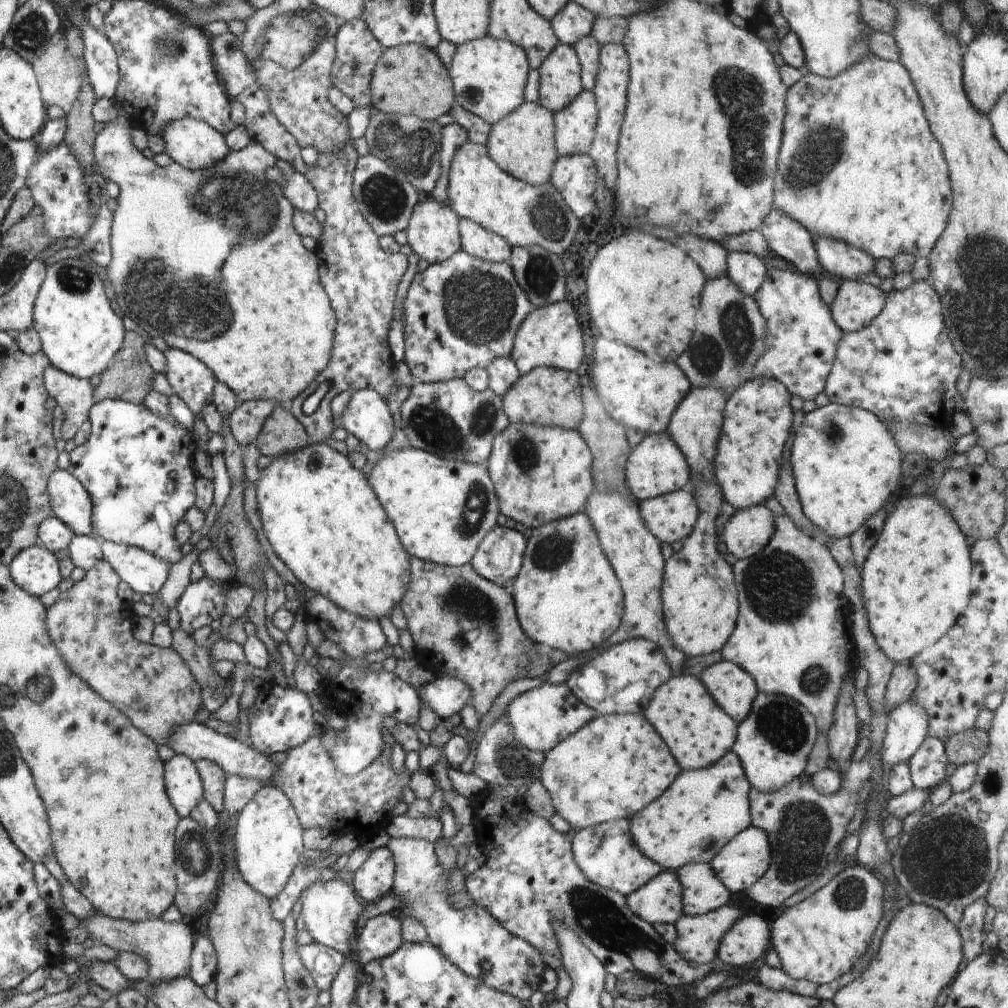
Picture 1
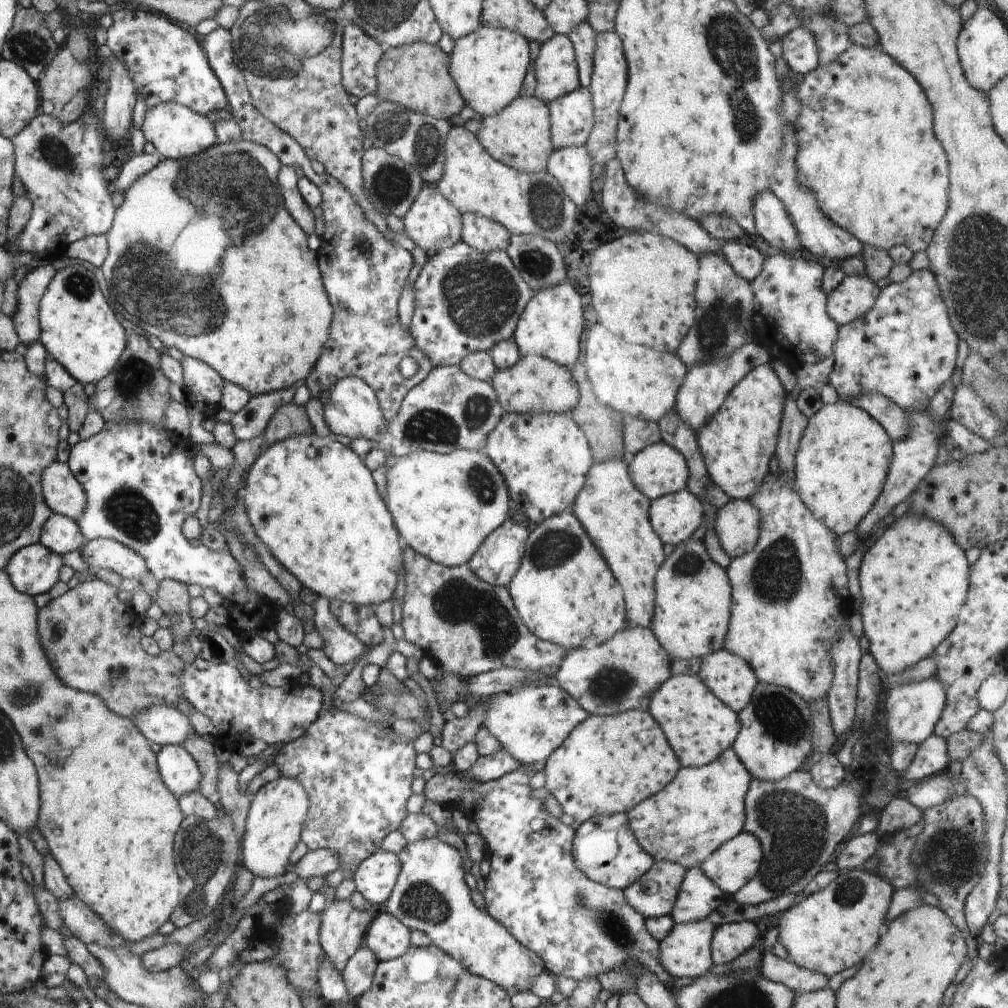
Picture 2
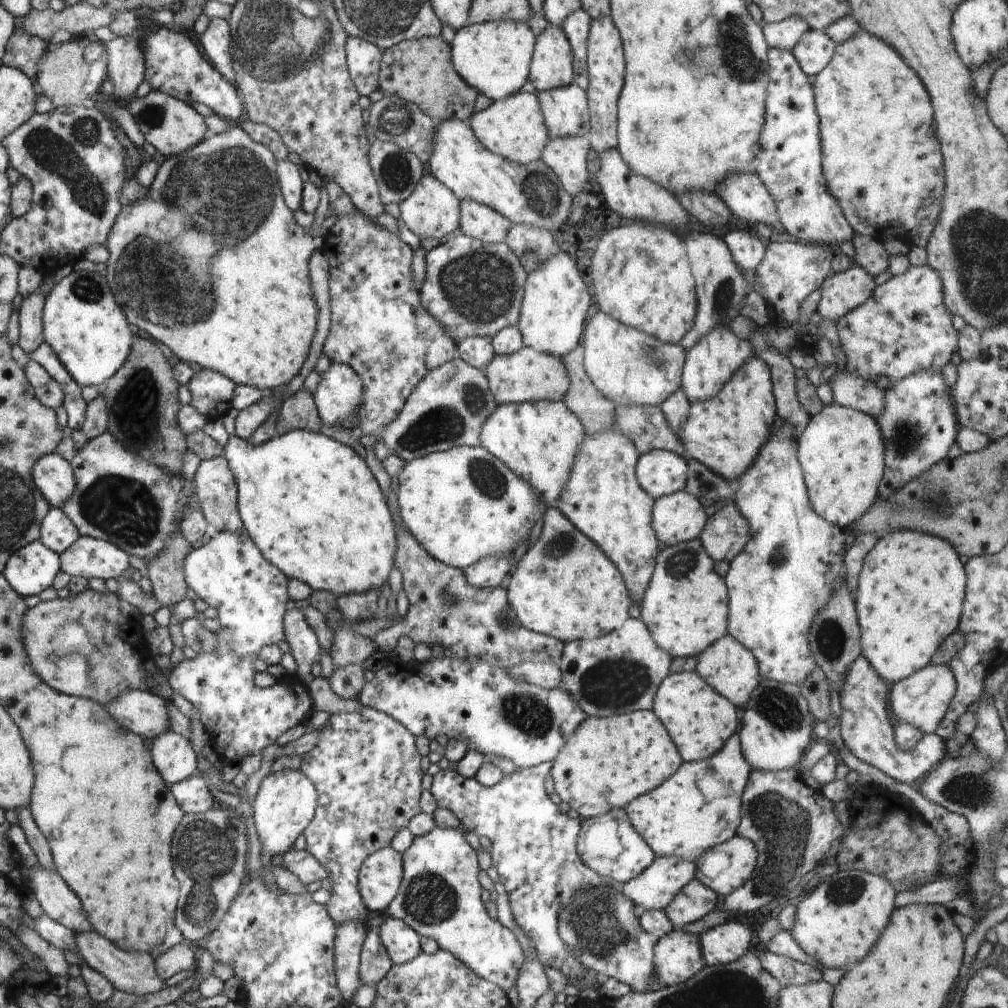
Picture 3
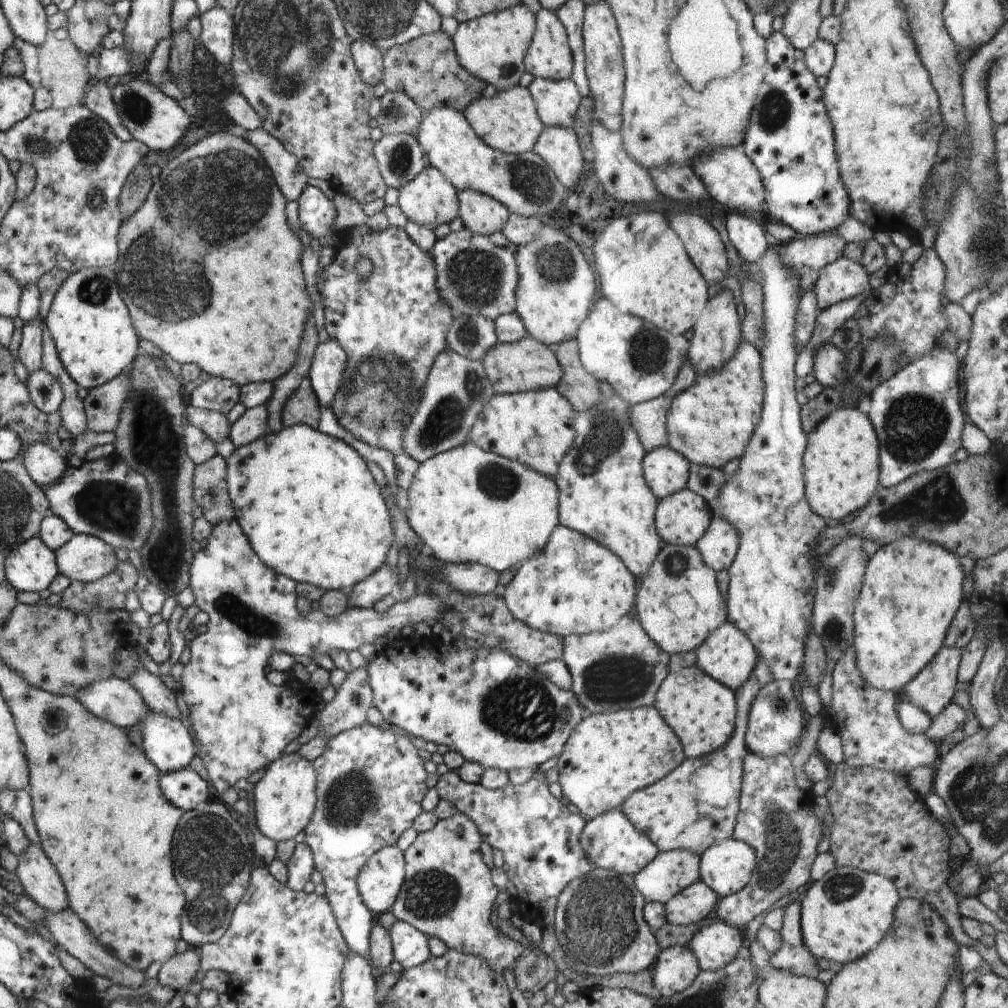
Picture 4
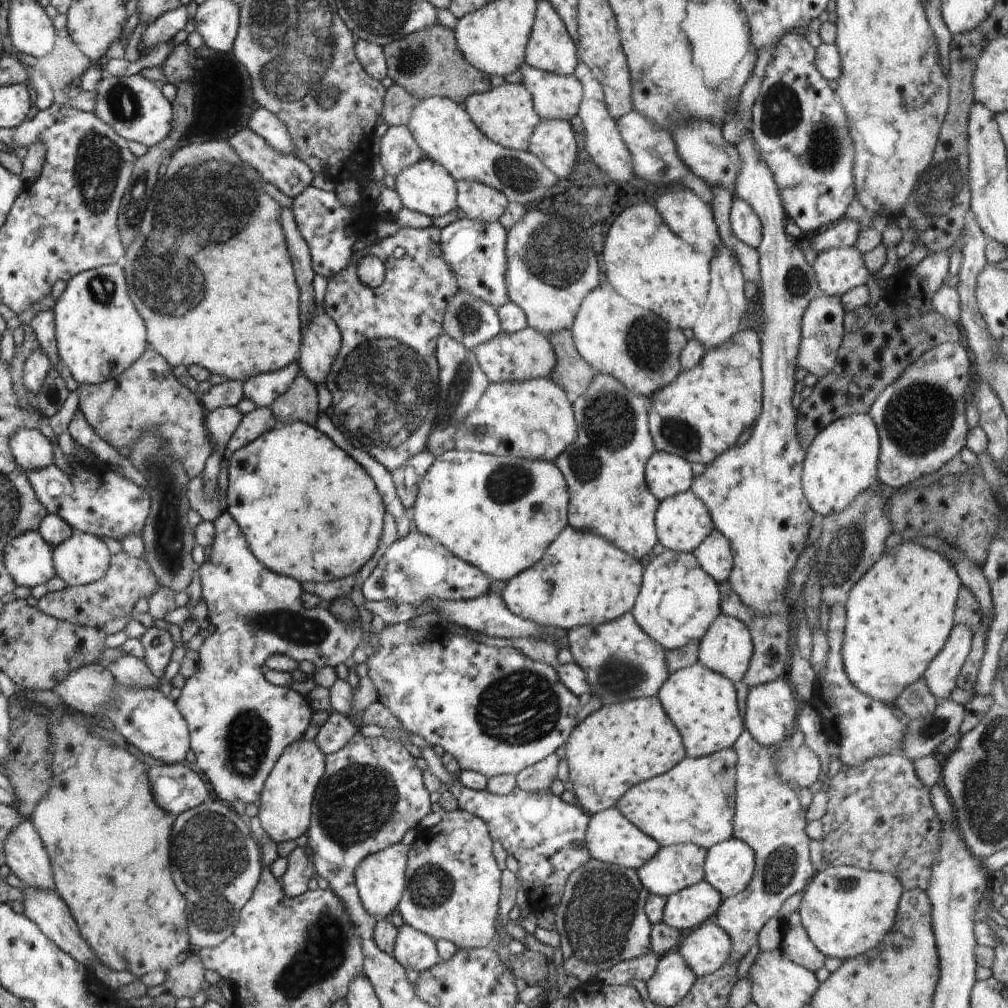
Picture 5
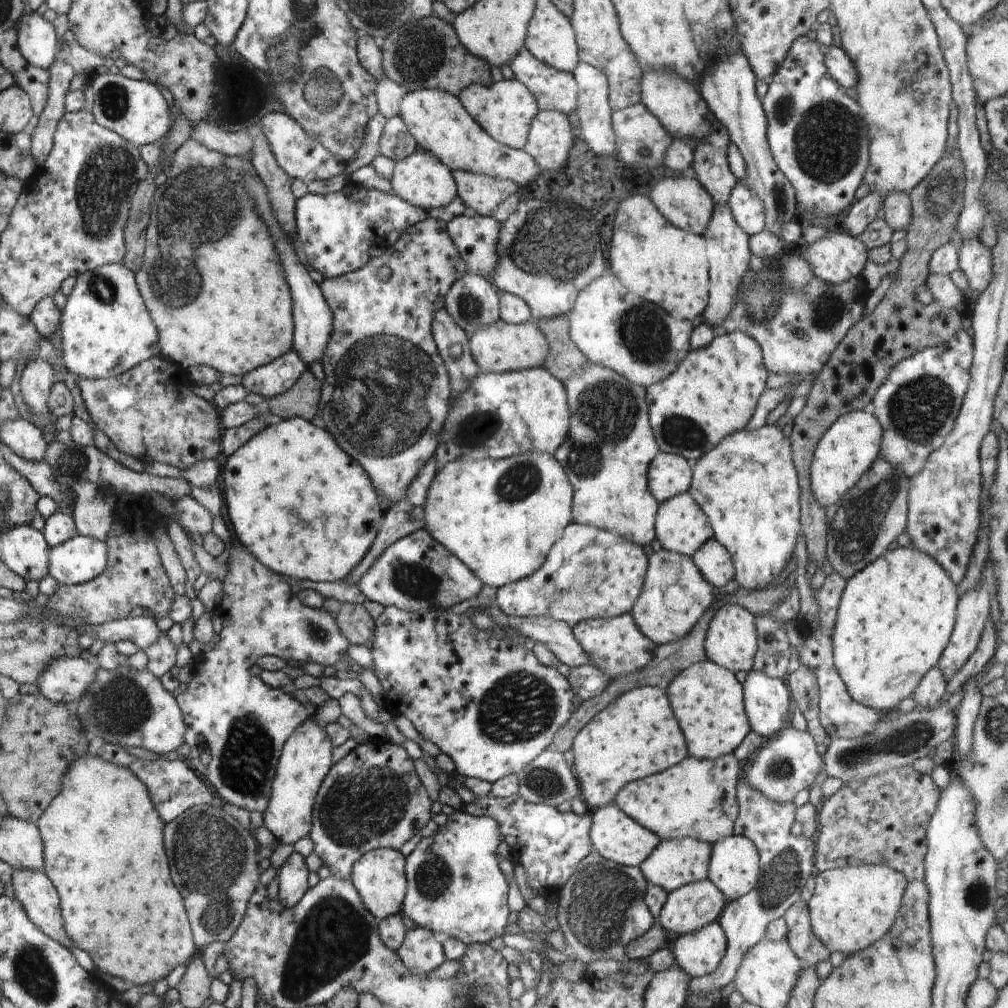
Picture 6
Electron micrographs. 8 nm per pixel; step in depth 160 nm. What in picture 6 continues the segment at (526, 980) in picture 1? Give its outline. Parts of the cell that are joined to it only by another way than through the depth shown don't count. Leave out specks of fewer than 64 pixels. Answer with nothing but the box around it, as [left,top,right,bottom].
[402,809,508,945]

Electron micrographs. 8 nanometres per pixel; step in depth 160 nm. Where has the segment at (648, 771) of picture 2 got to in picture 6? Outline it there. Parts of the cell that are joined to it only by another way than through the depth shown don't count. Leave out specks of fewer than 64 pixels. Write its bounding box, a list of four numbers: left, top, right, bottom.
[572,687,688,811]

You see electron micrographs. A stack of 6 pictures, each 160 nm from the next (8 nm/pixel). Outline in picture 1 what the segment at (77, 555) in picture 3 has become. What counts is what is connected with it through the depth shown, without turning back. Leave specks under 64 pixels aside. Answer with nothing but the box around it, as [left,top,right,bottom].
[100,541,169,594]

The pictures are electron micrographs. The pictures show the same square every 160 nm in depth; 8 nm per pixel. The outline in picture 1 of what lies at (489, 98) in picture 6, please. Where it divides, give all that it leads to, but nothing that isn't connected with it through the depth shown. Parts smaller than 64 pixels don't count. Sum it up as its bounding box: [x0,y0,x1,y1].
[487,102,559,186]

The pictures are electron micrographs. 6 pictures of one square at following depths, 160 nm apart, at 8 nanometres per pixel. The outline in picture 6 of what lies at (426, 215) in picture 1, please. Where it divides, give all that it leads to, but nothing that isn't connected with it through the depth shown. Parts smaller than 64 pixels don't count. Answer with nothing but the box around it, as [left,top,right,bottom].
[390,148,457,210]

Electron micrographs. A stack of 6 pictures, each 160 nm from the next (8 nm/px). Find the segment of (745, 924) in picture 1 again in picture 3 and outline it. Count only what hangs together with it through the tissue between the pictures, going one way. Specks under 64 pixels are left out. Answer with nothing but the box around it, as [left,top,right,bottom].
[699,920,752,965]

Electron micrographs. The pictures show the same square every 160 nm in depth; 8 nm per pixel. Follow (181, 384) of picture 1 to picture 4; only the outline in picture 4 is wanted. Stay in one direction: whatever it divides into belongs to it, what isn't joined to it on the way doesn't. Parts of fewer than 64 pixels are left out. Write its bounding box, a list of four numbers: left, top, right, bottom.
[187,376,239,415]

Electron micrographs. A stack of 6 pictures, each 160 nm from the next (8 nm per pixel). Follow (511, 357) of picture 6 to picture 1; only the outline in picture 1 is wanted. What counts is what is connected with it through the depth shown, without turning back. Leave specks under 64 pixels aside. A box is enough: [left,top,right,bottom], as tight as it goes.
[503,367,584,429]

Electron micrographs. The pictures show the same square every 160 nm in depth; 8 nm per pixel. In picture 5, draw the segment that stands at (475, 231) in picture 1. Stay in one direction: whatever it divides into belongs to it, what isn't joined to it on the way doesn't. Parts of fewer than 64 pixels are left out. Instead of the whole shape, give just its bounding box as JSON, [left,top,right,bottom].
[455,181,509,223]

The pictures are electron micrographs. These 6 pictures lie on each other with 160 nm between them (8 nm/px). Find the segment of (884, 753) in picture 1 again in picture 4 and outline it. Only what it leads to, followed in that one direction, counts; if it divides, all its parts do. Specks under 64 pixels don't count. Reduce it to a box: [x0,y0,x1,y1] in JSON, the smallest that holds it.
[902,647,961,720]

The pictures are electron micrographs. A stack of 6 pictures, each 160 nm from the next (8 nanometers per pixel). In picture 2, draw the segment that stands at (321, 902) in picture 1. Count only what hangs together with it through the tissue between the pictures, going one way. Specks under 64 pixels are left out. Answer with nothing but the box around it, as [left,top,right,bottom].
[319,899,372,973]

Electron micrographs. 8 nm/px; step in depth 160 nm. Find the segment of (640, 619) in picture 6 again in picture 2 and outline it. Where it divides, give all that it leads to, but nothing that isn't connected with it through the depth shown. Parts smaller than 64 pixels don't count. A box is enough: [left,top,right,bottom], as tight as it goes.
[650,539,732,660]

